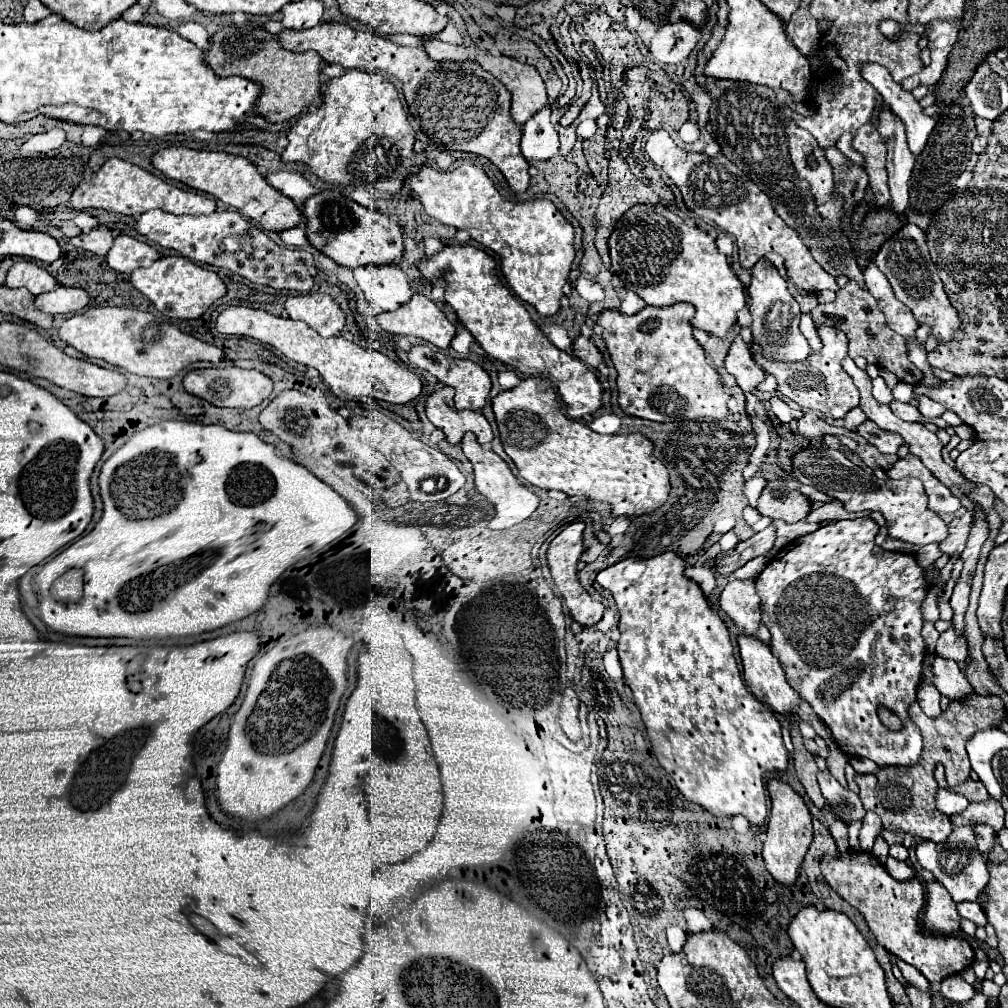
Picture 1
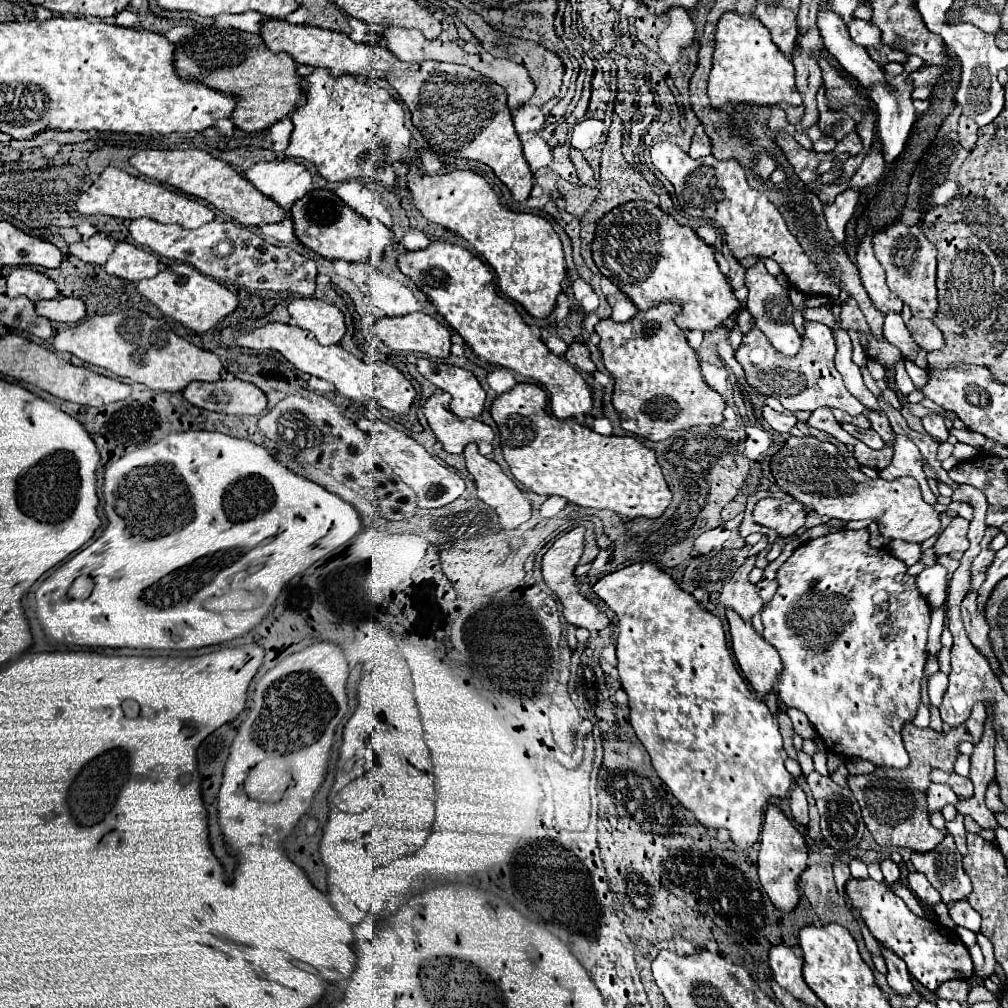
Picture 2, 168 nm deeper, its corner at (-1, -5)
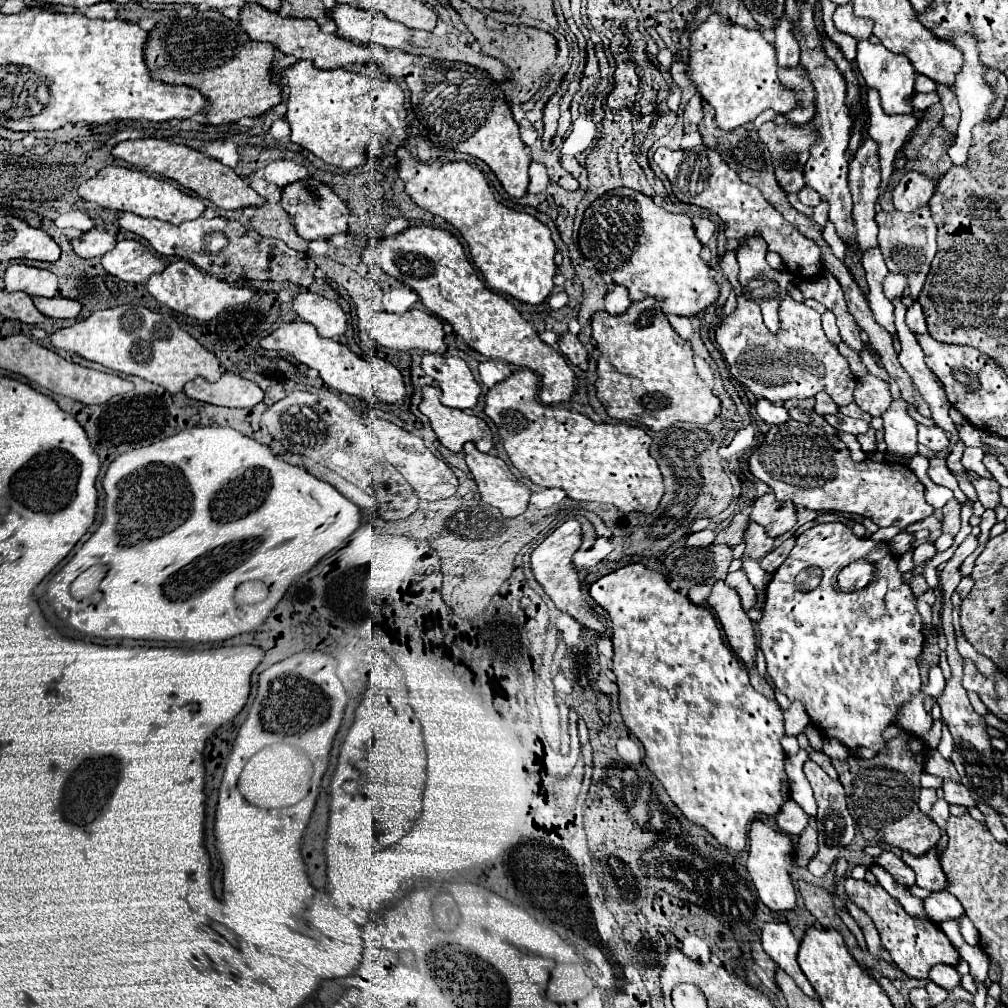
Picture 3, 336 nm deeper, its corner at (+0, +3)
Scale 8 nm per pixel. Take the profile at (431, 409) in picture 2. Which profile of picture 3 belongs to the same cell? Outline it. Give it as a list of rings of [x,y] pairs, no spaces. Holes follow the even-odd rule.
[[[424,386],[420,412],[430,418],[432,430],[438,436],[438,442],[452,452],[460,452],[466,442],[474,442],[480,452],[490,452],[494,448],[492,430],[488,424],[464,410],[448,408],[440,402],[440,388]]]

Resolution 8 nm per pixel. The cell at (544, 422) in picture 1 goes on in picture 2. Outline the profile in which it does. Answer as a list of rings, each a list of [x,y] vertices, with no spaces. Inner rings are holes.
[[[521,382],[513,390],[497,396],[491,404],[491,416],[501,432],[501,448],[511,474],[537,494],[563,496],[571,504],[587,508],[609,508],[623,520],[633,520],[637,516],[659,518],[671,502],[671,490],[661,474],[655,450],[647,448],[633,436],[601,436],[573,420],[555,418],[547,412],[547,394],[537,384]]]

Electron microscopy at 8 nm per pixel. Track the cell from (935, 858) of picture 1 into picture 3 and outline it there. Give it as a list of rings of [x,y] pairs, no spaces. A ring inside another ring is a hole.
[[[930,850],[928,854],[924,856],[912,856],[908,852],[902,852],[900,856],[904,860],[906,866],[910,866],[916,874],[916,886],[920,888],[926,888],[930,892],[936,892],[936,890],[944,890],[948,880],[940,868],[940,856],[936,854],[936,850]]]

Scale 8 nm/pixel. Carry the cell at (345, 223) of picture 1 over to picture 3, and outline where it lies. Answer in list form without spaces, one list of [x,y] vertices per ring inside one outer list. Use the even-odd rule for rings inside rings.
[[[306,178],[300,182],[292,182],[292,186],[286,186],[282,190],[280,206],[290,214],[296,234],[306,240],[316,240],[316,238],[328,240],[332,234],[348,230],[350,212],[348,212],[346,204],[334,194],[332,188],[328,188],[326,184],[322,184],[314,178]]]

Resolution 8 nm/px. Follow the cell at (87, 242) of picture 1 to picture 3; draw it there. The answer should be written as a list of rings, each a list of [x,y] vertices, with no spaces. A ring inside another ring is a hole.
[[[88,230],[84,232],[80,238],[72,240],[72,250],[76,252],[76,256],[80,258],[94,258],[94,256],[104,256],[106,252],[110,252],[116,246],[116,238],[108,232],[102,230]]]

